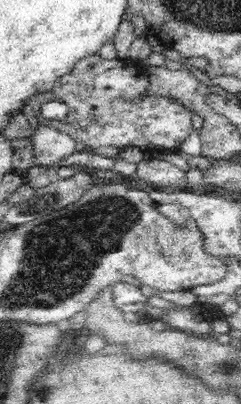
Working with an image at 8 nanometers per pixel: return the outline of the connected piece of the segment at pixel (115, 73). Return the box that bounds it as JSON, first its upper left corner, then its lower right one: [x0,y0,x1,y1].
[28,51,194,152]

